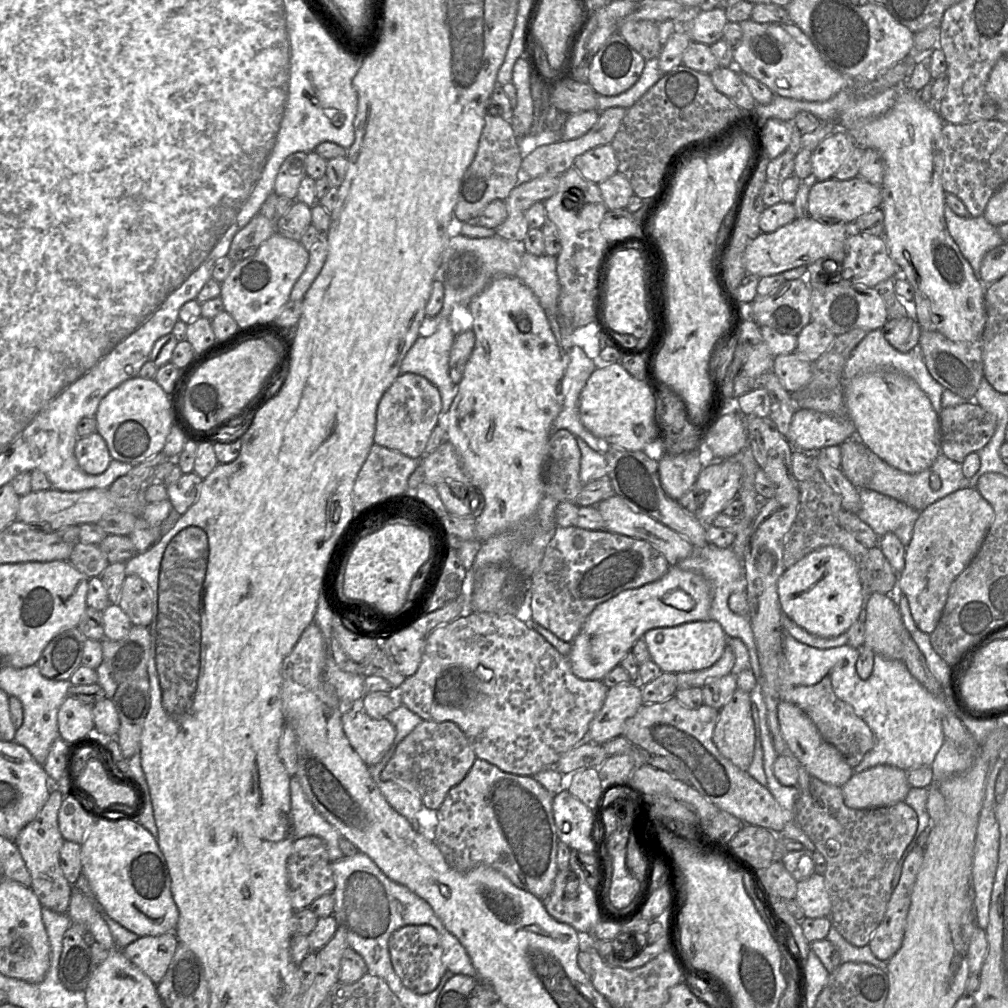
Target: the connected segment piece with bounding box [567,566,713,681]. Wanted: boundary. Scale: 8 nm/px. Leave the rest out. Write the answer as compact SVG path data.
M670 566L659 580L623 591L595 607L571 643L567 658L572 672L583 680L603 681L647 631L710 620L712 599L713 587L703 575Z

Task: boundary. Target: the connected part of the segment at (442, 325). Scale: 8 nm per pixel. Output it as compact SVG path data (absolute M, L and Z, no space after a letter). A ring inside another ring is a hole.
M444 283L443 306L438 315L435 316L438 322L436 332L428 337L419 337L404 357L400 367L401 373L415 373L421 375L438 388L442 400L441 414L448 413L456 395L456 385L449 376L449 357L455 337L450 324L450 315L455 305L462 304L468 306L473 299L468 298L467 292L456 292L457 290L464 290L465 288L466 286L452 287Z

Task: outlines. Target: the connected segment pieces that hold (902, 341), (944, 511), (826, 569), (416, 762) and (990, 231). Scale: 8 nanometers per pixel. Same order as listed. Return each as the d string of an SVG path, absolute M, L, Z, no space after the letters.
M910 316L889 318L881 330L889 344L900 352L908 352L919 343L920 326Z
M970 487L959 489L920 512L912 540L906 548L905 566L898 577L898 590L908 599L913 620L922 632L930 635L938 625L951 584L977 555L993 520L992 506L976 488Z
M836 546L816 549L786 569L777 592L784 614L807 632L824 638L846 633L858 620L863 604L857 565L848 552Z
M423 720L398 744L382 779L407 782L419 793L424 806L437 810L449 790L465 778L475 759L467 737L455 723Z
M947 205L944 217L949 234L978 277L985 253L1004 243L997 226L989 223L983 215L961 217Z

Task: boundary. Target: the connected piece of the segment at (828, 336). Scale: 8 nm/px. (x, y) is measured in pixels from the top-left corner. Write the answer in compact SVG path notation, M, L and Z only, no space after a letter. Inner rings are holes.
M810 321L797 335L794 353L801 359L814 363L829 347L835 334L825 325Z

